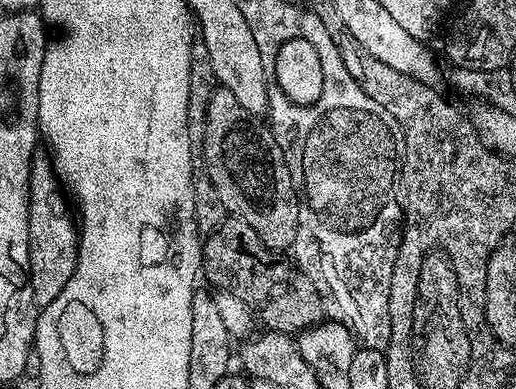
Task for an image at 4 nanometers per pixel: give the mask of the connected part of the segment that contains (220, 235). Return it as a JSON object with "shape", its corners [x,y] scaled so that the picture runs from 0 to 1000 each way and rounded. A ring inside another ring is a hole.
{"shape":[[[440,555],[432,573],[417,594],[399,604],[391,625],[393,681],[390,686],[391,712],[411,725],[417,746],[434,746],[459,771],[481,781],[516,779],[517,769],[556,722],[560,692],[556,694],[554,661],[543,658],[535,645],[517,640],[517,632],[475,576],[467,563]]]}

